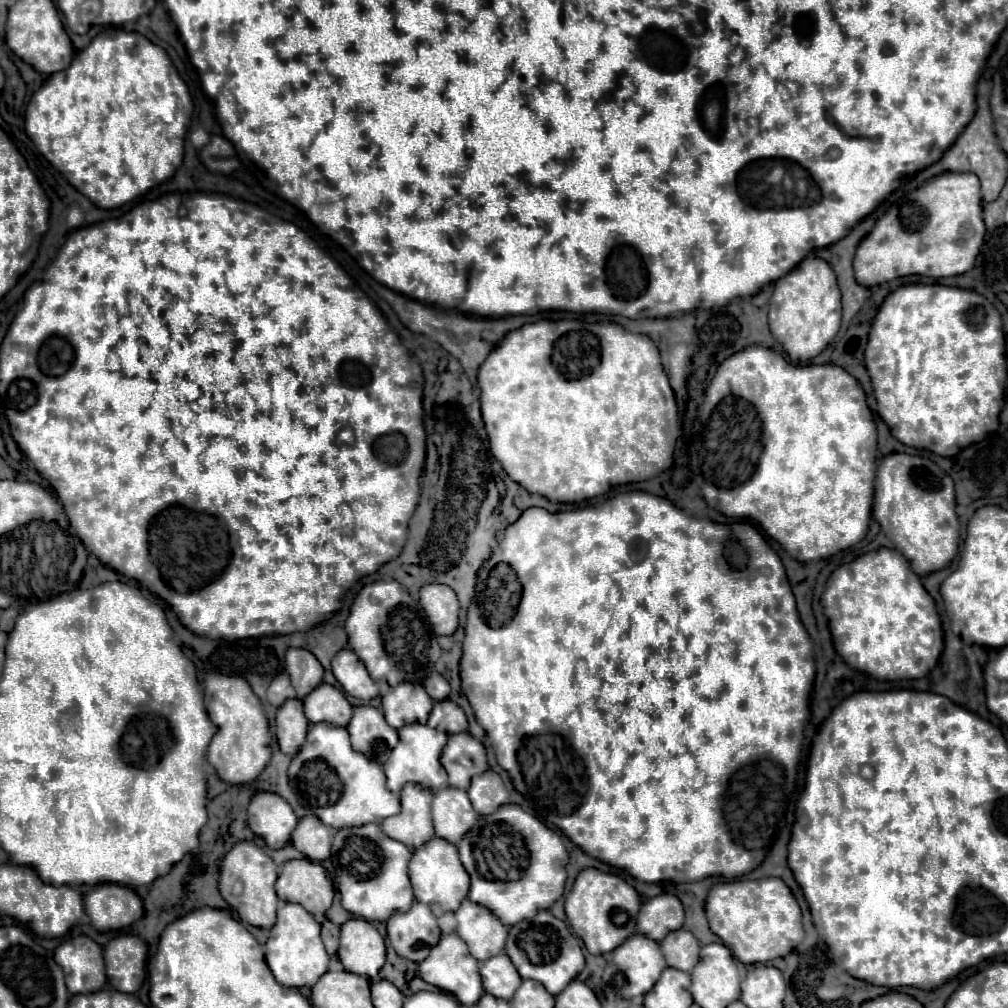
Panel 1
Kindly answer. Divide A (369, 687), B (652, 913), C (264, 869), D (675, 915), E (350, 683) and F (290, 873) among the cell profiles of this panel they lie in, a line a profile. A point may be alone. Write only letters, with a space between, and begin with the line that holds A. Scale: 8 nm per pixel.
A E
B D
C
F

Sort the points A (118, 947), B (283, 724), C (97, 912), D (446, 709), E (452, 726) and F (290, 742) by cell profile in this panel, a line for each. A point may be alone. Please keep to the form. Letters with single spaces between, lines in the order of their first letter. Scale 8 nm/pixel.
A
B F
C
D E

